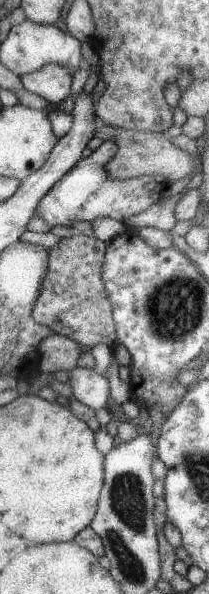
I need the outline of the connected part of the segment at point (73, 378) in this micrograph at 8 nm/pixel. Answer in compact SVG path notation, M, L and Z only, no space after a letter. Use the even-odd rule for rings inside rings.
M72 368L68 373L68 384L72 396L88 408L98 410L106 407L109 384L105 376L96 374L92 369Z

